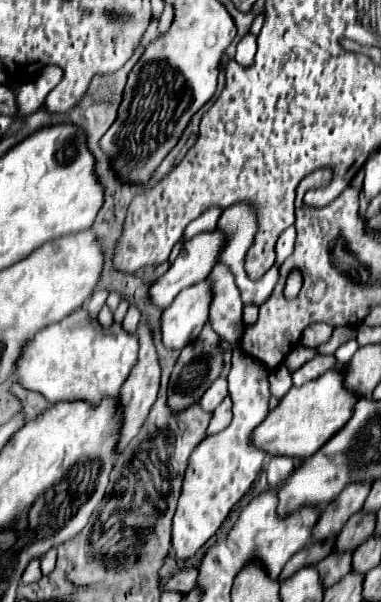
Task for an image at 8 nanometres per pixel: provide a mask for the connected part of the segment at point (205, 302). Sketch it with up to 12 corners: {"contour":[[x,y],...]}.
{"contour":[[210,282],[182,290],[162,312],[162,344],[180,350],[208,318]]}

